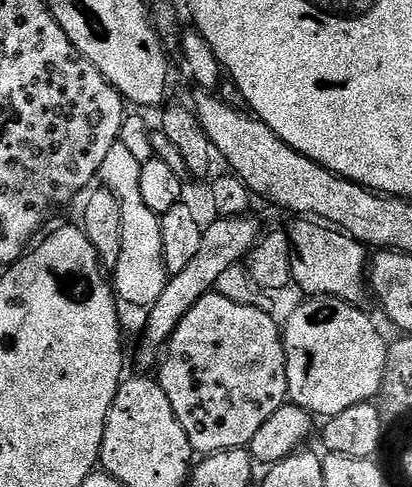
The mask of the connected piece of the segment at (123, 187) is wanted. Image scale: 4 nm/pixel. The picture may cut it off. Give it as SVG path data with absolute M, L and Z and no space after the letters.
M121 143L114 144L109 154L105 154L105 162L101 162L98 179L103 180L102 187L111 191L121 206L121 254L113 269L113 291L124 305L132 304L135 308L147 310L157 302L157 298L161 298L161 290L165 290L169 273L165 266L165 254L161 250L161 218L149 210L141 198L142 165L143 162L133 158L128 147Z

